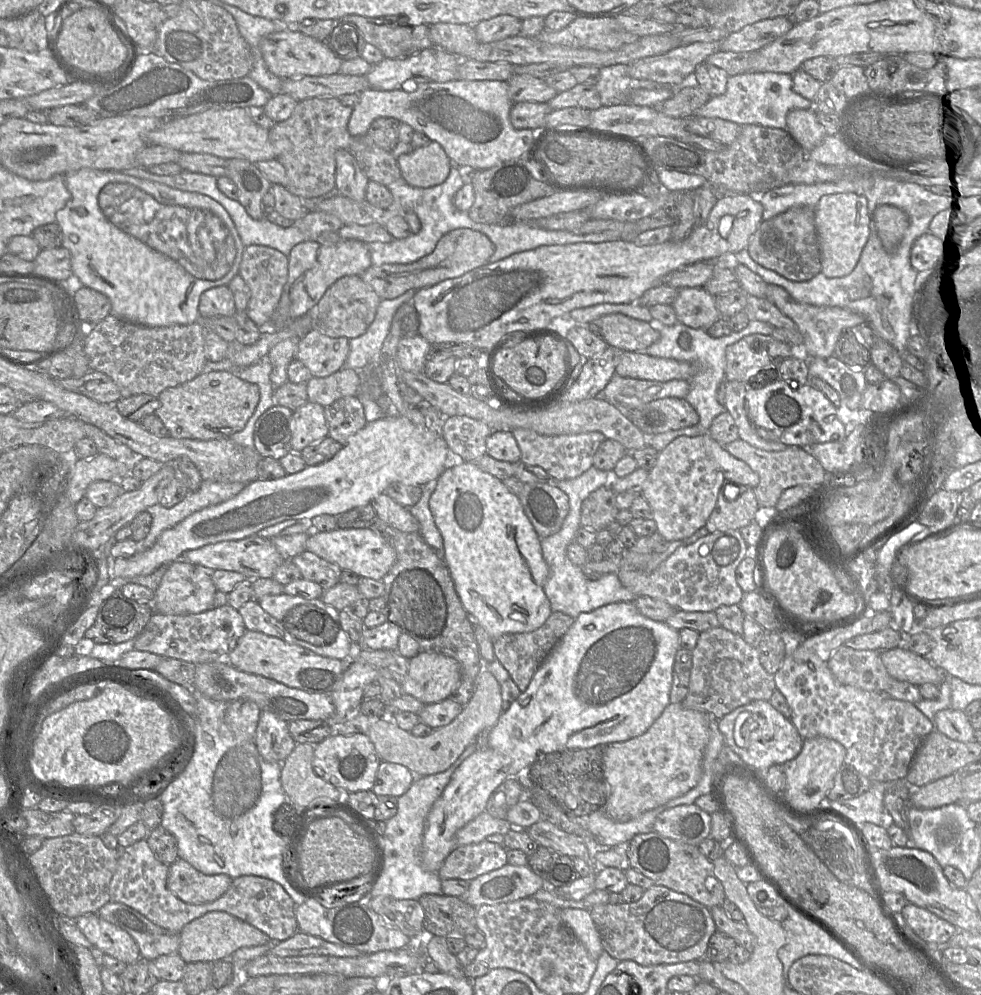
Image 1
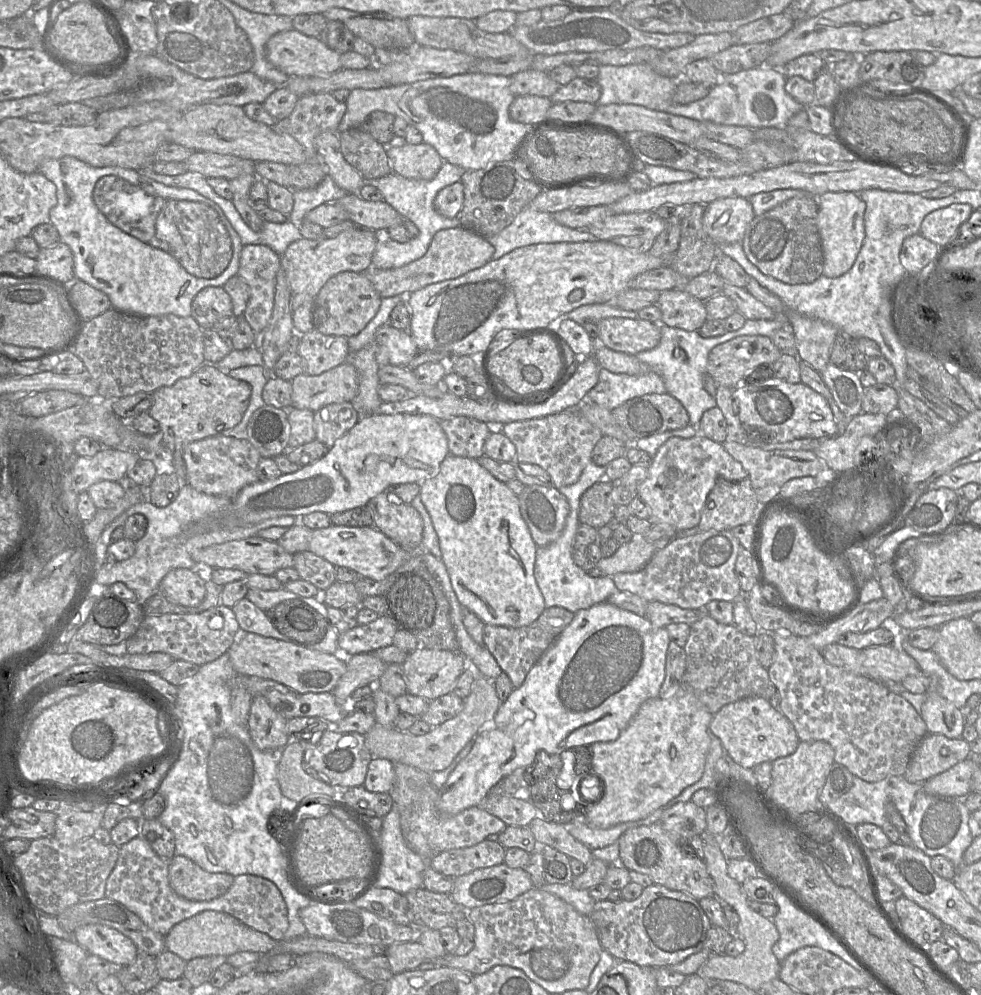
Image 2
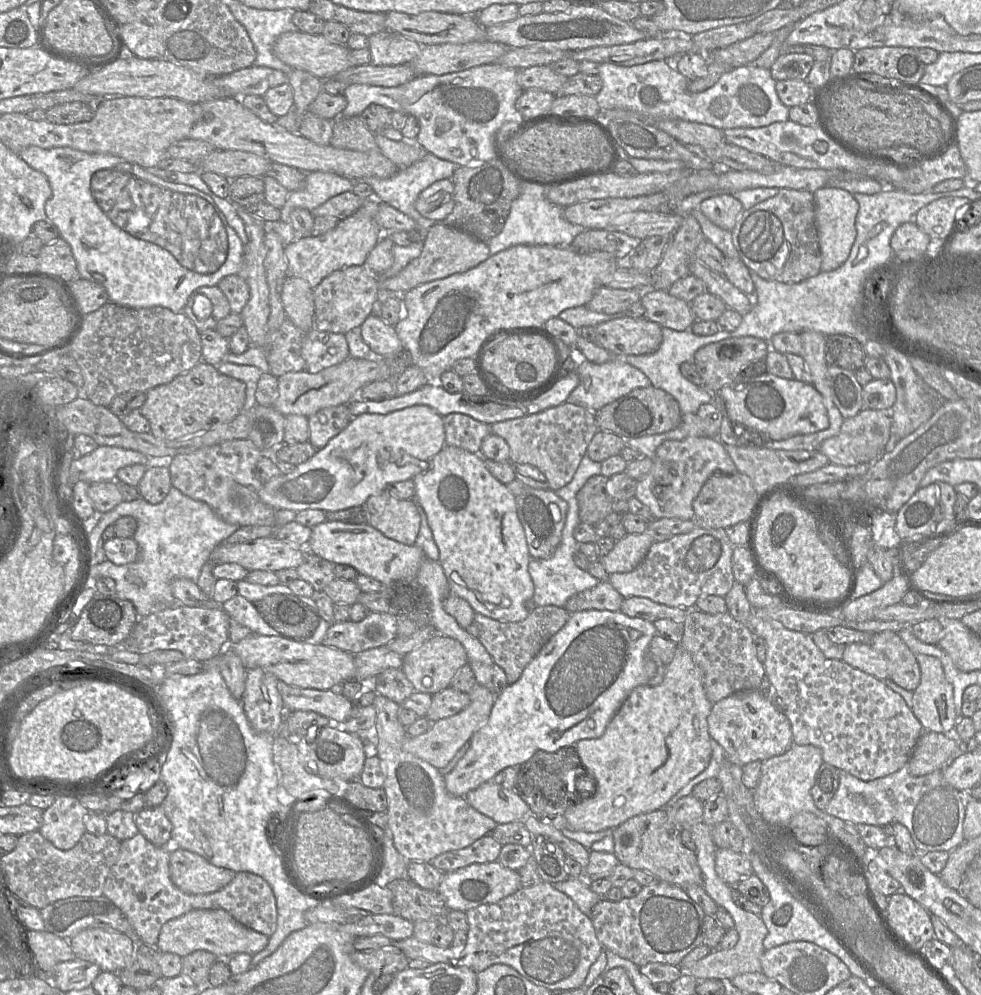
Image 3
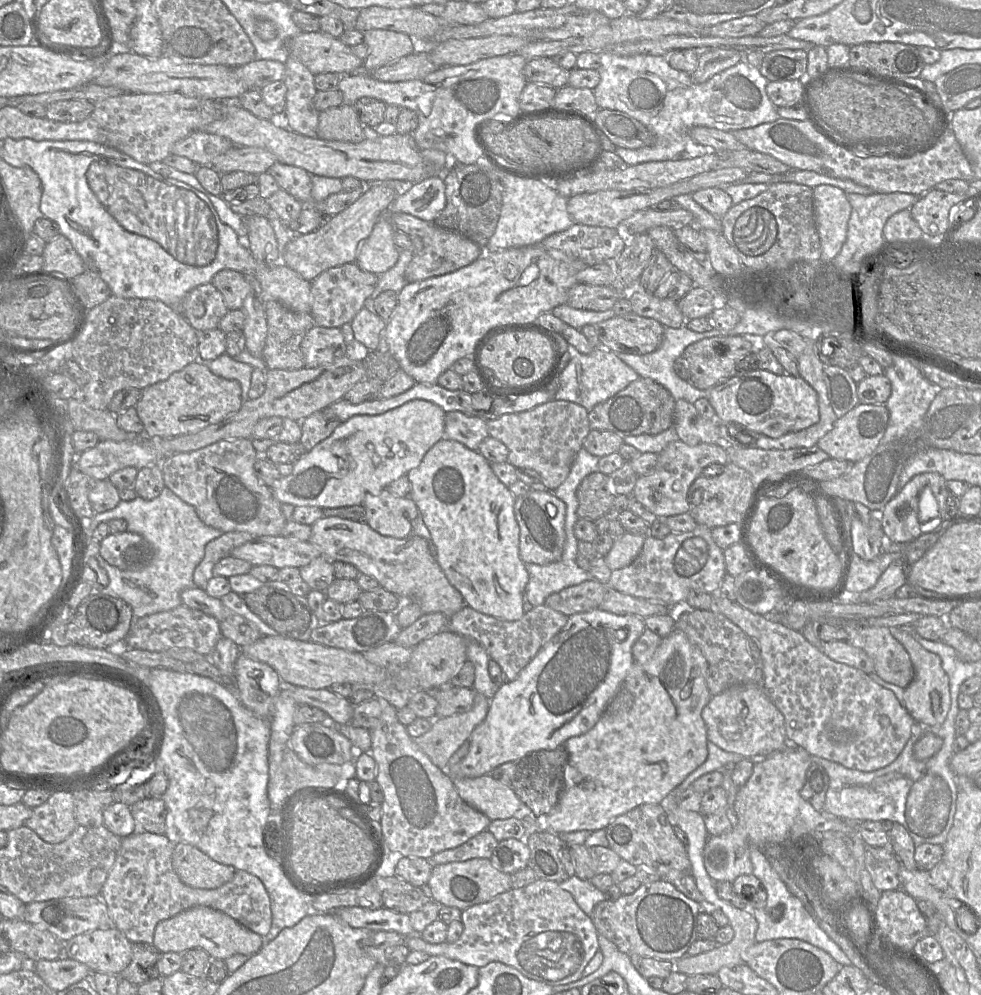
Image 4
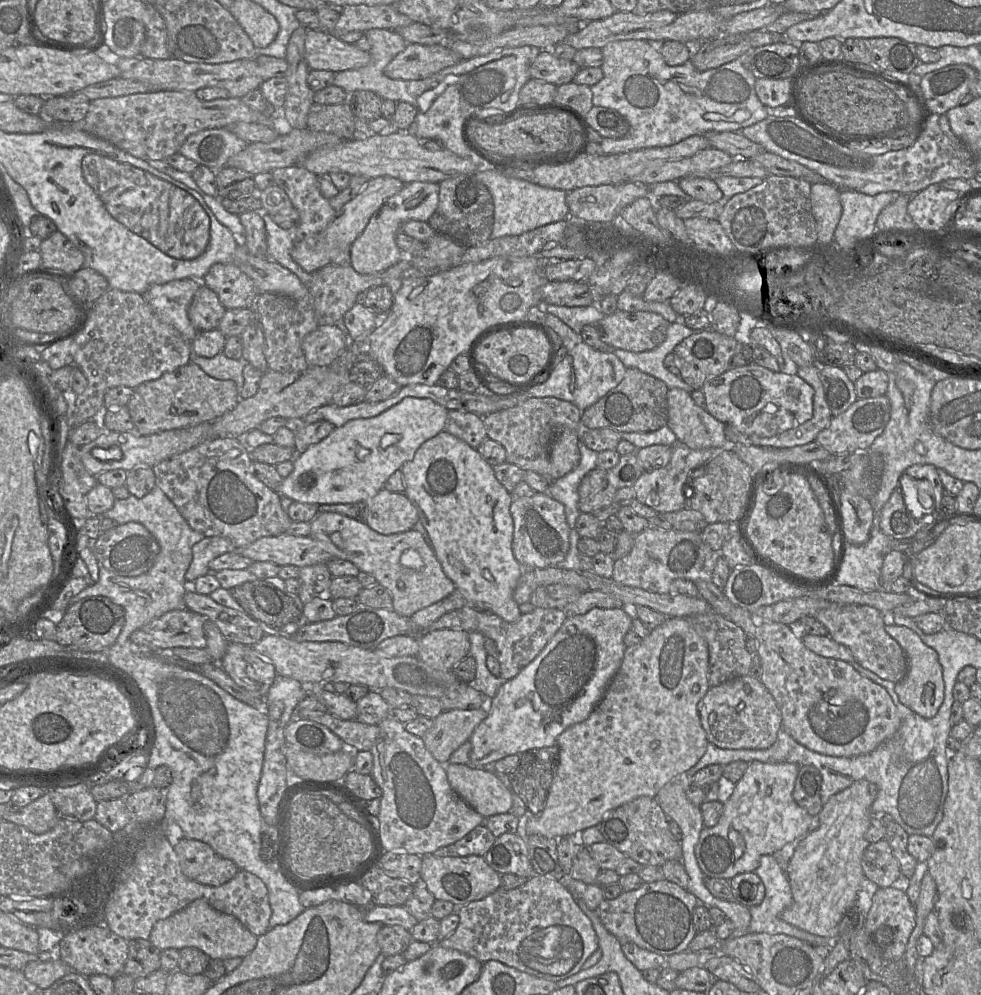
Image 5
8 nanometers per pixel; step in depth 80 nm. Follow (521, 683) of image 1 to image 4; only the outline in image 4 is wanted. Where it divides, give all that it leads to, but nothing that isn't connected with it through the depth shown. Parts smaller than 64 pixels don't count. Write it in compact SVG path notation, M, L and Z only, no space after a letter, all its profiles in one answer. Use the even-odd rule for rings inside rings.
M544 604L534 606L516 621L502 620L465 605L460 611L448 617L447 629L484 647L490 658L500 665L504 682L511 682L518 677L540 649L561 630L568 618L567 615Z

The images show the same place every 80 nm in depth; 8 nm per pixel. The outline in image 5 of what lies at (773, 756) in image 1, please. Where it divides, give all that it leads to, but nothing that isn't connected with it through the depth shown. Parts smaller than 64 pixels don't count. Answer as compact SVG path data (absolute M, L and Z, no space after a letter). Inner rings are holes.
M751 675L728 680L710 687L698 703L698 713L709 743L721 749L766 749L772 746L782 728L782 714L773 696L764 684Z

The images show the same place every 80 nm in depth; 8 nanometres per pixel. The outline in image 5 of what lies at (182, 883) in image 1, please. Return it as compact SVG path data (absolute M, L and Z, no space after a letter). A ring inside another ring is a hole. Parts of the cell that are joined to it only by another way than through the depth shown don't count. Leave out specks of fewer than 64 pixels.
M182 838L174 849L183 873L205 885L220 886L240 870L234 861L220 856L209 844L200 840Z

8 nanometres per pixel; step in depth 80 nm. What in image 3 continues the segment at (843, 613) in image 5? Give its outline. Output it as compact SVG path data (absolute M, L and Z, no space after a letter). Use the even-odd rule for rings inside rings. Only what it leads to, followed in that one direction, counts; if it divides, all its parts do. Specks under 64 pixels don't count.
M885 630L875 633L870 645L888 660L889 679L907 691L914 691L919 686L921 672L915 654L897 632Z

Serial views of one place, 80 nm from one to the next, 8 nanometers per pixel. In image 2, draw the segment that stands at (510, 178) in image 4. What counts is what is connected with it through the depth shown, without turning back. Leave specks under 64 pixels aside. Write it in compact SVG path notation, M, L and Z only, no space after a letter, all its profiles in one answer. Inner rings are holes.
M531 205L525 206L502 231L485 238L495 248L493 260L516 248L532 244L597 240L586 229L564 226L551 213L536 210Z

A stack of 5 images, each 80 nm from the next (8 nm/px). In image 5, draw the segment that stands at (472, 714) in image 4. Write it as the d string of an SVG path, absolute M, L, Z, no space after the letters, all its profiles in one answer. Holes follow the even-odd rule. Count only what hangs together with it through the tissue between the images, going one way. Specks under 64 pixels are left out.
M482 706L472 710L453 709L442 711L433 719L433 725L422 736L426 749L440 763L448 763L451 754L464 742L470 741L475 728L487 717L488 708Z

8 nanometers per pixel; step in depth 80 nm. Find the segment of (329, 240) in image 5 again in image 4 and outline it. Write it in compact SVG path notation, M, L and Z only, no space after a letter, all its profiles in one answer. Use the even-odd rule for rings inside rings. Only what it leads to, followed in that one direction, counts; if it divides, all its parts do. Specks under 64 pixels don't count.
M370 183L357 201L338 214L326 216L325 222L317 230L293 235L284 248L282 262L309 282L328 268L355 262L360 246L396 195L395 190L384 183Z

